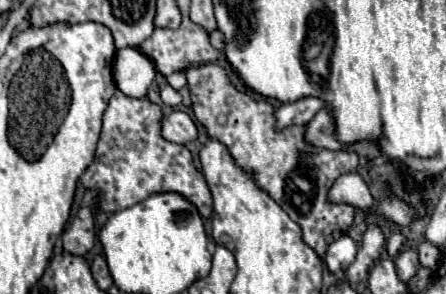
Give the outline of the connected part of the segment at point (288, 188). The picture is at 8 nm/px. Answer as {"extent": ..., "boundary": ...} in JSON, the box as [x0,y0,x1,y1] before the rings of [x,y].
{"extent":[187,64,359,258],"boundary":[[[217,64],[189,68],[187,80],[195,118],[207,128],[207,134],[223,142],[241,168],[253,172],[259,188],[263,188],[303,228],[305,242],[323,258],[327,246],[341,238],[355,218],[353,206],[329,202],[329,186],[333,186],[343,172],[355,172],[359,156],[355,152],[333,152],[309,146],[305,142],[305,126],[277,130],[275,108],[267,100],[255,100],[249,94],[239,92],[231,84],[225,68]]]}

